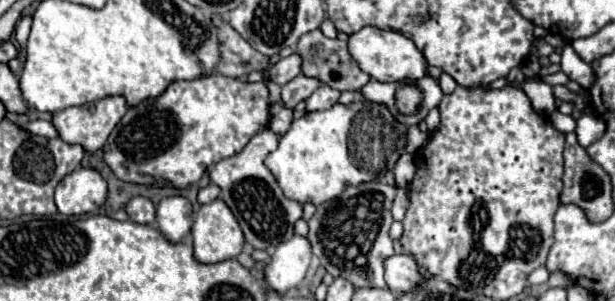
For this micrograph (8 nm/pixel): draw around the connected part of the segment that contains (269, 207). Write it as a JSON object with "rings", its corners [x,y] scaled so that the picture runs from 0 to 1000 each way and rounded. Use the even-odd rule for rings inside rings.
{"rings":[[[437,425],[424,432],[421,445],[415,445],[408,458],[408,472],[395,492],[395,505],[353,538],[340,565],[343,605],[350,605],[359,625],[359,664],[382,711],[382,724],[398,777],[398,797],[411,824],[434,831],[434,837],[444,837],[450,811],[457,811],[476,784],[476,744],[493,711],[489,678],[463,658],[463,645],[457,638],[441,565],[428,545],[431,518],[447,492],[447,478],[450,478],[447,445]]]}

